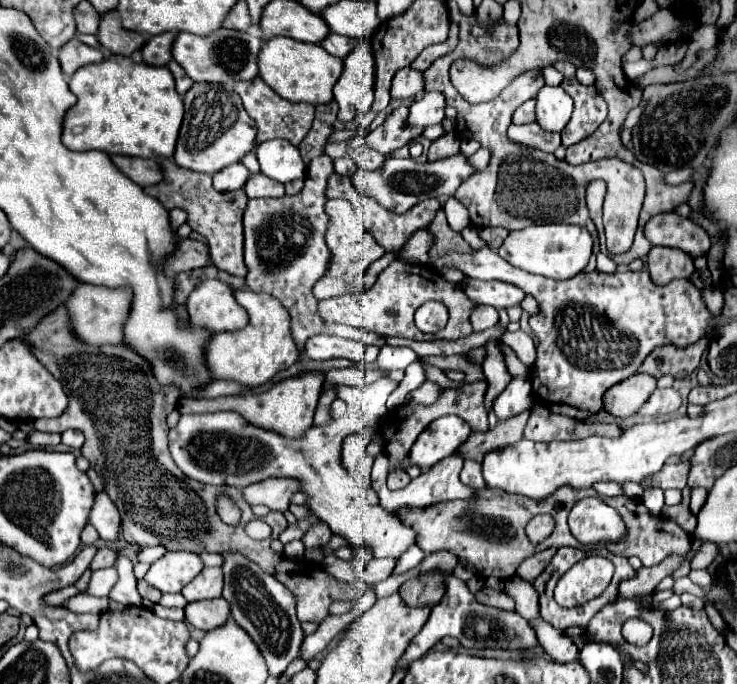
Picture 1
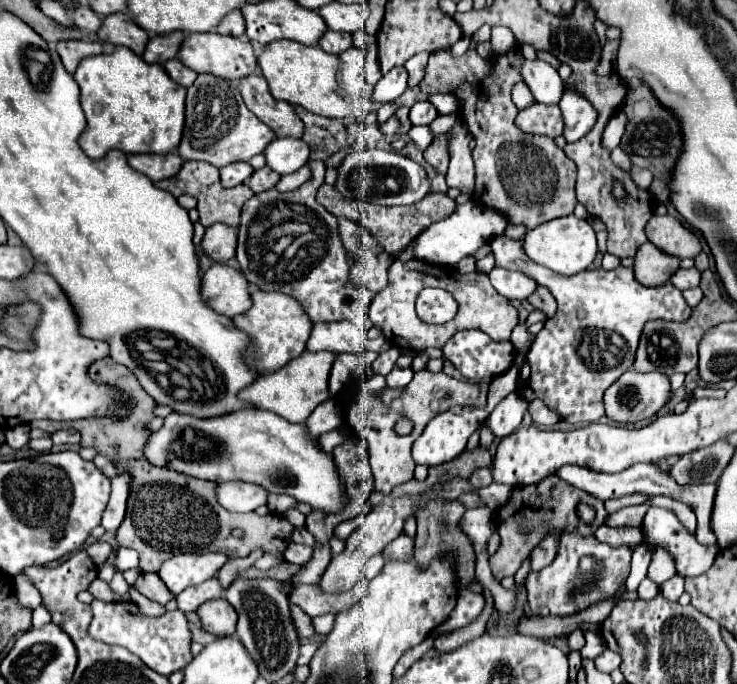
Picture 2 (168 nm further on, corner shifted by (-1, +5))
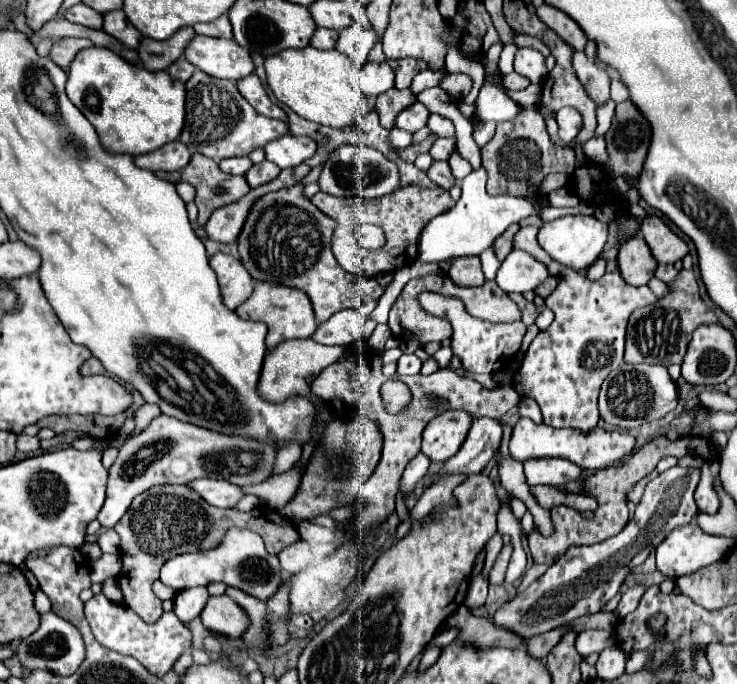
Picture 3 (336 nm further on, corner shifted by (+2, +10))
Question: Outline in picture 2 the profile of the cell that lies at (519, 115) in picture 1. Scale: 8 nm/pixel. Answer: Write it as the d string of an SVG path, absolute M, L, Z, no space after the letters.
M525 82L515 84L515 88L513 88L513 104L515 104L519 110L525 110L525 108L529 108L533 102L535 102L535 100L533 100L531 90L527 90L527 84L525 84Z

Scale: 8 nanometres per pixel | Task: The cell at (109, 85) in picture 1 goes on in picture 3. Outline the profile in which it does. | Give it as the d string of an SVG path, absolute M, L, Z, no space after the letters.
M88 47L78 53L68 71L66 95L94 125L106 149L132 157L174 141L186 117L184 83L172 79L166 71L146 71L130 65L104 47Z

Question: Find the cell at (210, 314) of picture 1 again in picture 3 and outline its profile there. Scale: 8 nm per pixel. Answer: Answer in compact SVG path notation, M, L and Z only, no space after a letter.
M216 253L210 257L210 267L218 275L222 299L228 309L236 309L252 295L254 281L240 259L226 253Z

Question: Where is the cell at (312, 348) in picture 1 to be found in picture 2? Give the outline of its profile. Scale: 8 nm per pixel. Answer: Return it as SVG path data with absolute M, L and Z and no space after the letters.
M325 322L325 324L313 324L311 336L307 340L309 352L349 352L349 354L361 354L365 346L367 336L355 328L351 322Z

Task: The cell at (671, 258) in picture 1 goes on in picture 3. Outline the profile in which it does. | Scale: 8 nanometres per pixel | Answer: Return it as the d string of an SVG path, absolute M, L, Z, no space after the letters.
M640 235L622 243L618 253L618 269L626 283L646 285L654 277L656 265L658 263L652 261L652 253Z

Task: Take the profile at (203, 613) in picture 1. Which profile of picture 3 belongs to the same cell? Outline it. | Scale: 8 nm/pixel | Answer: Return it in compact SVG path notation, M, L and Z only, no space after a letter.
M228 595L210 597L200 617L206 629L232 639L240 639L248 627L248 613L244 613L244 609L240 609Z

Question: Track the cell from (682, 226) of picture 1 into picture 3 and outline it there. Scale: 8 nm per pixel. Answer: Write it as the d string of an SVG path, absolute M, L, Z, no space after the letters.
M644 217L640 233L648 243L654 259L662 265L674 265L688 253L688 245L670 231L670 227L660 217Z

